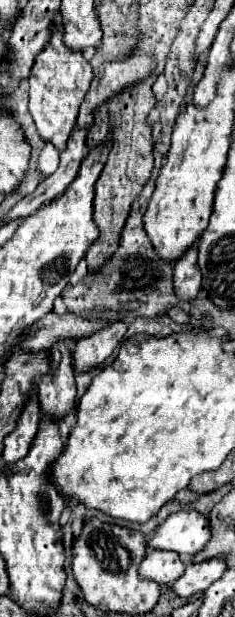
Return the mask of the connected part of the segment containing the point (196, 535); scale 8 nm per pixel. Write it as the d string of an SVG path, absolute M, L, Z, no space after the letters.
M189 509L169 515L167 521L163 521L155 529L155 535L147 541L147 545L153 549L177 551L187 561L191 555L203 551L209 539L211 539L209 517L195 509Z

